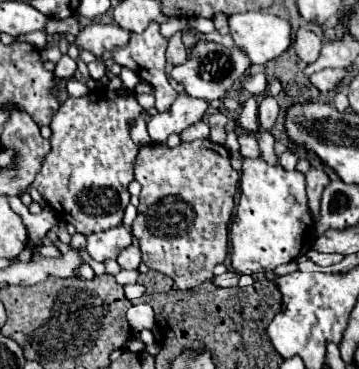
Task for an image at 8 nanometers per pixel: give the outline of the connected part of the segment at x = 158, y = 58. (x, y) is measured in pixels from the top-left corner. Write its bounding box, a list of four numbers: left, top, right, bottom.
[116,23,176,111]

